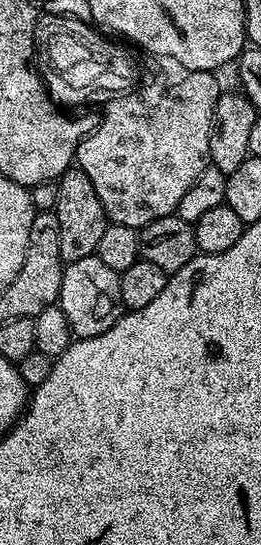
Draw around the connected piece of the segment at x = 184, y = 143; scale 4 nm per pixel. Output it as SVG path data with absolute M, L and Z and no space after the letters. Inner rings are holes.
M194 69L180 76L184 77L170 82L169 85L148 85L145 89L136 87L131 91L125 91L113 96L109 100L112 102L105 107L104 114L100 117L100 122L97 125L95 122L94 128L84 134L80 141L80 146L76 148L75 164L86 175L86 179L90 179L90 183L94 183L94 191L98 191L98 199L102 203L104 214L108 216L109 222L113 225L125 225L139 231L158 219L173 216L178 203L182 203L182 195L186 195L186 191L190 191L190 186L194 184L194 179L198 179L198 175L202 175L202 171L210 163L208 160L210 155L210 131L212 130L212 120L214 119L214 107L220 98L222 86L216 82L217 74L206 69Z

